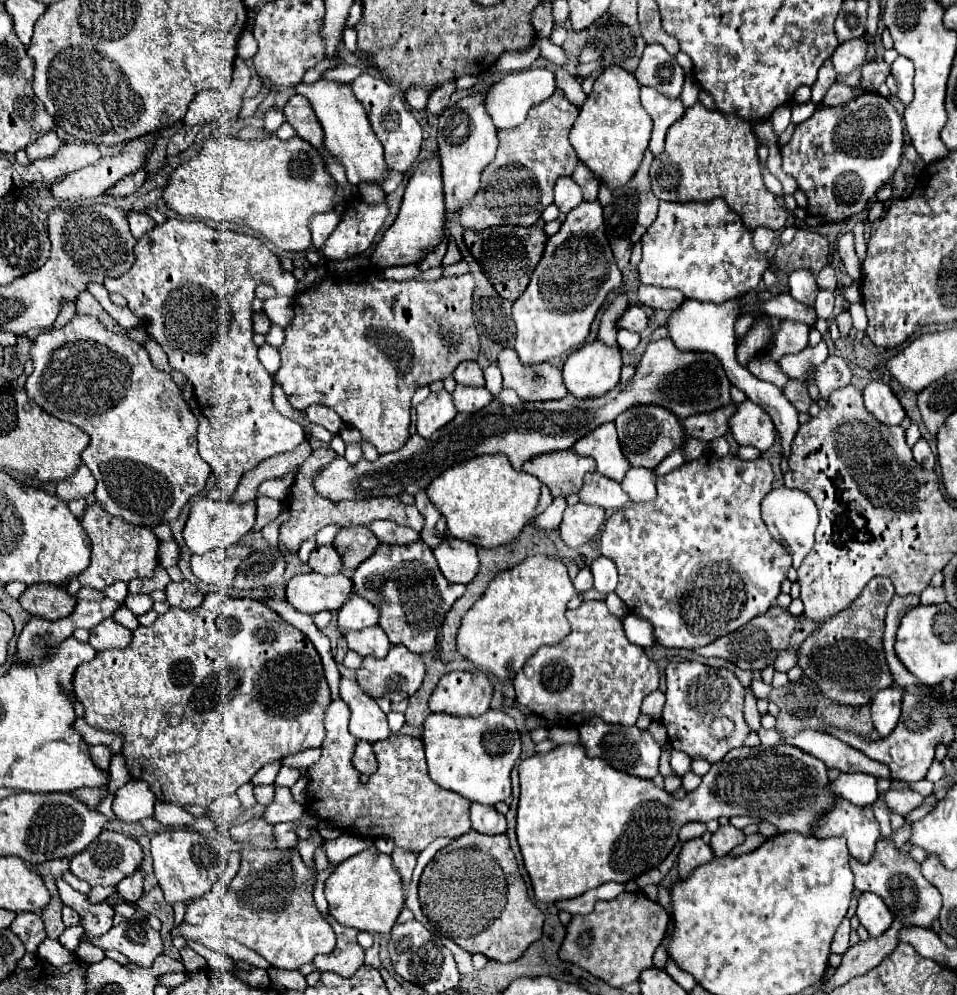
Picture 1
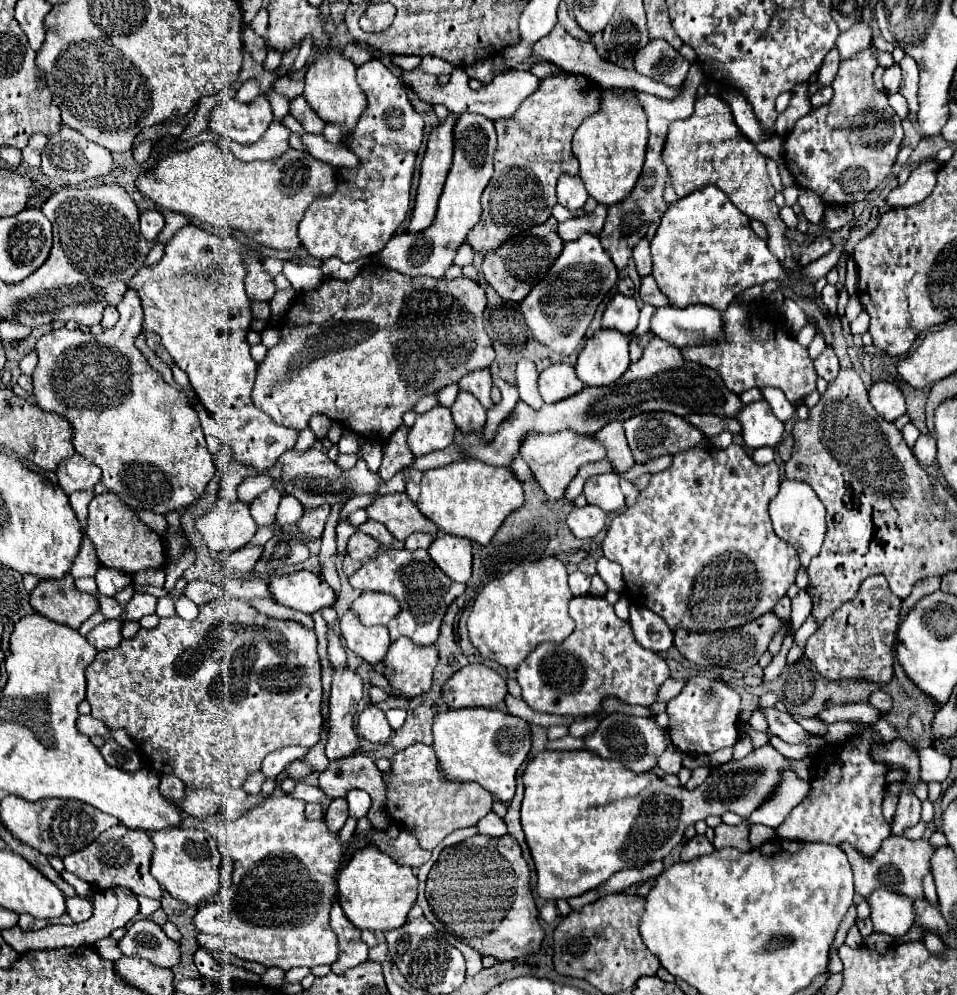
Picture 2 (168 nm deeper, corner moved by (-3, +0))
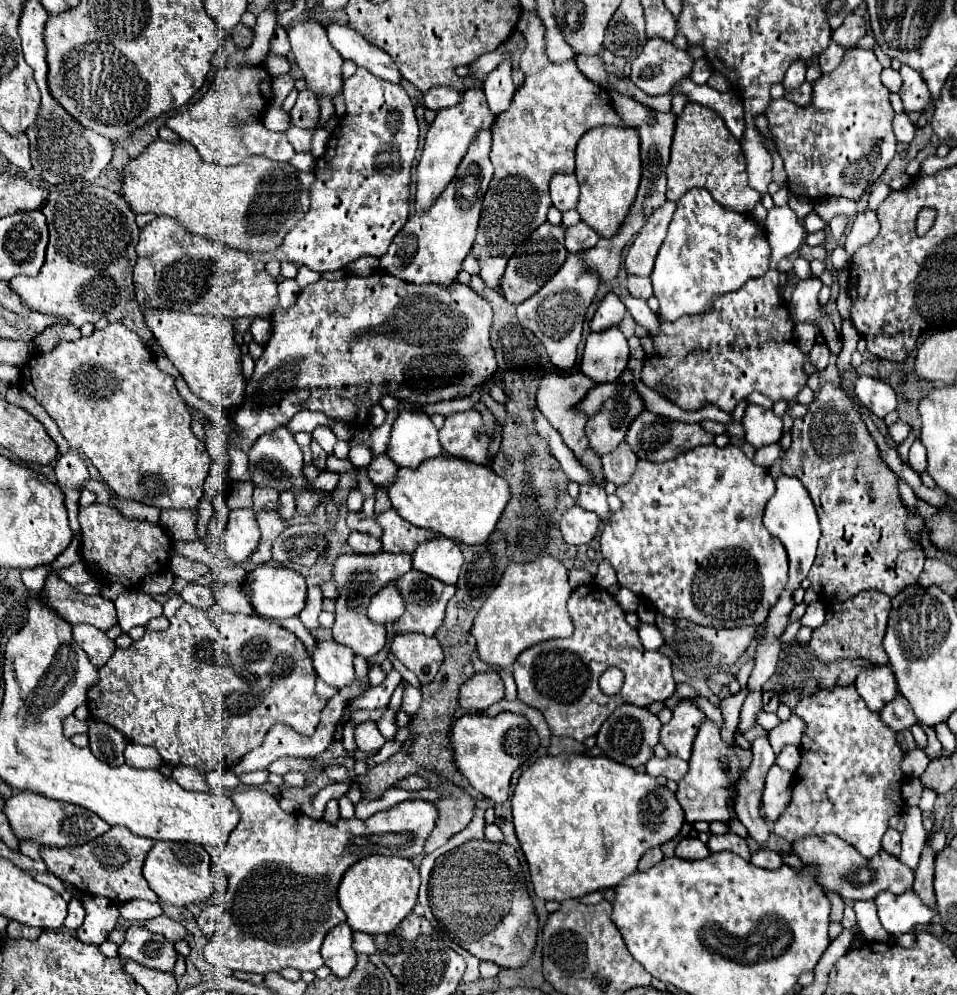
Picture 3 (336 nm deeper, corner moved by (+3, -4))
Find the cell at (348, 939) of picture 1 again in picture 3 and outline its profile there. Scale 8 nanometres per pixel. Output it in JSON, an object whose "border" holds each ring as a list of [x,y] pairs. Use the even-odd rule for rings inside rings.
{"border":[[[346,922],[334,926],[322,944],[322,958],[324,964],[332,970],[332,974],[344,978],[348,976],[356,966],[356,950],[354,950],[354,932]]]}

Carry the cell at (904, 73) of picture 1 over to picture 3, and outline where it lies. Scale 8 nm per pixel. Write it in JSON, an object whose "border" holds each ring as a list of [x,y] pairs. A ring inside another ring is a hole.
{"border":[[[902,66],[900,74],[902,74],[900,98],[902,98],[904,110],[906,112],[920,112],[920,110],[924,110],[928,100],[930,100],[930,96],[928,96],[928,88],[926,88],[922,76],[910,66]]]}

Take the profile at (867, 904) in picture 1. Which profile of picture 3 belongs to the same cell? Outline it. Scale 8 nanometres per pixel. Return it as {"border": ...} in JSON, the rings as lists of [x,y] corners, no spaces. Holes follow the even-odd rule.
{"border":[[[884,890],[874,898],[874,902],[884,930],[892,936],[910,932],[916,924],[928,924],[936,914],[934,910],[926,908],[912,890],[902,896]]]}

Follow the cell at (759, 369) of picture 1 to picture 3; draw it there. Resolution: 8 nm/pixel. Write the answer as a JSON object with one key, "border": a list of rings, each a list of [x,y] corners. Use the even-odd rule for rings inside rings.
{"border":[[[768,270],[762,278],[752,278],[740,290],[716,300],[712,312],[708,314],[682,316],[676,322],[662,320],[660,336],[652,338],[656,352],[644,364],[642,382],[650,388],[660,388],[662,394],[684,410],[698,410],[704,404],[714,404],[724,412],[732,412],[734,406],[752,392],[760,392],[772,402],[794,402],[808,380],[808,374],[804,372],[806,354],[794,340],[795,324],[778,288],[778,270]]]}

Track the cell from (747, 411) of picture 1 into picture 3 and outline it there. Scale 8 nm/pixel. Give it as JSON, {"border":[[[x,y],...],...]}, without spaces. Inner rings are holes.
{"border":[[[748,404],[742,426],[746,430],[746,442],[754,448],[776,444],[782,436],[782,420],[758,404]]]}

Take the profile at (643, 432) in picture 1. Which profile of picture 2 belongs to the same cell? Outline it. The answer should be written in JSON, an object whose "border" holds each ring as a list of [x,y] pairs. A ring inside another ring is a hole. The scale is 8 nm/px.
{"border":[[[646,412],[646,414],[632,416],[630,420],[624,422],[624,430],[626,430],[626,438],[628,438],[628,446],[632,450],[632,456],[640,464],[644,464],[652,458],[664,456],[664,454],[682,452],[686,448],[696,446],[698,442],[702,442],[706,438],[694,426],[690,426],[690,436],[688,436],[688,422],[676,414],[666,414],[666,412]]]}

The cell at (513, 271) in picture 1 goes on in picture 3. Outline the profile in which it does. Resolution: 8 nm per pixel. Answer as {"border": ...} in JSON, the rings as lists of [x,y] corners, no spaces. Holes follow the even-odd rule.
{"border":[[[550,222],[542,224],[526,242],[520,244],[512,260],[508,260],[506,272],[500,282],[500,294],[510,304],[520,304],[522,300],[528,300],[556,274],[556,270],[564,264],[566,254],[568,250],[564,246],[564,226],[552,226]]]}

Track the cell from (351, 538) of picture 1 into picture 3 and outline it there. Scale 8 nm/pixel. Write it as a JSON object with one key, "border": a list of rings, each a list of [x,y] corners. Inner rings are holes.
{"border":[[[352,532],[348,536],[348,546],[356,554],[376,554],[382,550],[382,544],[378,538],[368,536],[368,534],[360,534],[360,532]]]}

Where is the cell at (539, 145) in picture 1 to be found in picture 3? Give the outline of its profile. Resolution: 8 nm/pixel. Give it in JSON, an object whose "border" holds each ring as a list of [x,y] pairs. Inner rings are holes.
{"border":[[[524,12],[520,16],[520,22],[516,28],[524,28],[528,32],[528,44],[524,46],[520,54],[520,68],[526,74],[524,84],[516,90],[514,100],[510,108],[496,116],[492,124],[492,152],[490,160],[494,164],[494,178],[488,186],[488,192],[484,196],[484,210],[482,210],[482,222],[478,236],[472,246],[472,256],[478,260],[480,266],[480,278],[498,290],[500,276],[504,274],[508,258],[514,254],[520,242],[524,242],[540,224],[546,222],[546,212],[552,206],[550,194],[548,194],[548,182],[554,174],[572,174],[574,172],[574,150],[580,140],[580,136],[594,128],[594,126],[620,126],[620,120],[616,120],[616,112],[608,100],[608,92],[594,82],[590,82],[578,68],[576,62],[568,64],[552,64],[544,52],[544,26],[540,24],[540,18],[532,12],[528,20],[524,20]]]}

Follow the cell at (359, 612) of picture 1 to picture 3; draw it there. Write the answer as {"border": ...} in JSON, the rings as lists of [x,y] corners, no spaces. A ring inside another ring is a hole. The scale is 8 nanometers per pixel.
{"border":[[[386,586],[386,588],[382,588],[378,594],[374,594],[370,598],[366,614],[376,624],[394,622],[404,614],[402,596],[398,594],[398,590],[394,586]]]}

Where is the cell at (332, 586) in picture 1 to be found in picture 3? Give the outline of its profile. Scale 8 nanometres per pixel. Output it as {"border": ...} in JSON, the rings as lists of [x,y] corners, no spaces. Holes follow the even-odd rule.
{"border":[[[258,566],[254,572],[246,574],[244,592],[250,598],[254,610],[266,618],[292,618],[298,616],[306,606],[306,582],[304,576],[288,568]]]}

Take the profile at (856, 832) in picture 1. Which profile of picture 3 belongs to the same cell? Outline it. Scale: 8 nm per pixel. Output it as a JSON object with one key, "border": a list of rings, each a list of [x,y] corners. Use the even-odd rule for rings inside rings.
{"border":[[[834,686],[832,690],[820,690],[814,696],[800,700],[794,714],[798,714],[808,728],[800,746],[802,762],[794,774],[792,800],[780,820],[776,820],[774,834],[782,836],[790,844],[806,836],[836,834],[866,858],[878,854],[882,848],[882,836],[888,830],[890,816],[904,810],[900,796],[902,782],[906,780],[906,776],[900,772],[900,760],[904,752],[894,740],[894,732],[882,724],[876,712],[868,710],[854,686]]]}

